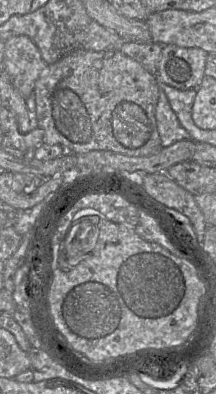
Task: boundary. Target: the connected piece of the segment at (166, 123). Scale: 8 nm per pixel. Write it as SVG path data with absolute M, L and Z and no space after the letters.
M161 89L156 107L156 121L162 147L169 147L178 141L190 139L190 134L181 126L168 98Z

